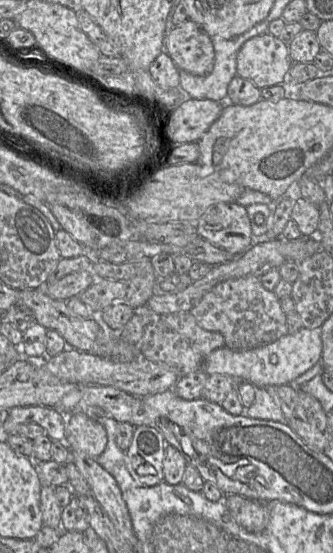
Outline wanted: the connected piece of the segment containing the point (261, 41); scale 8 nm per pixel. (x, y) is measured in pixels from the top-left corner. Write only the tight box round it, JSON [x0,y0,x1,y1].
[237,32,293,89]

